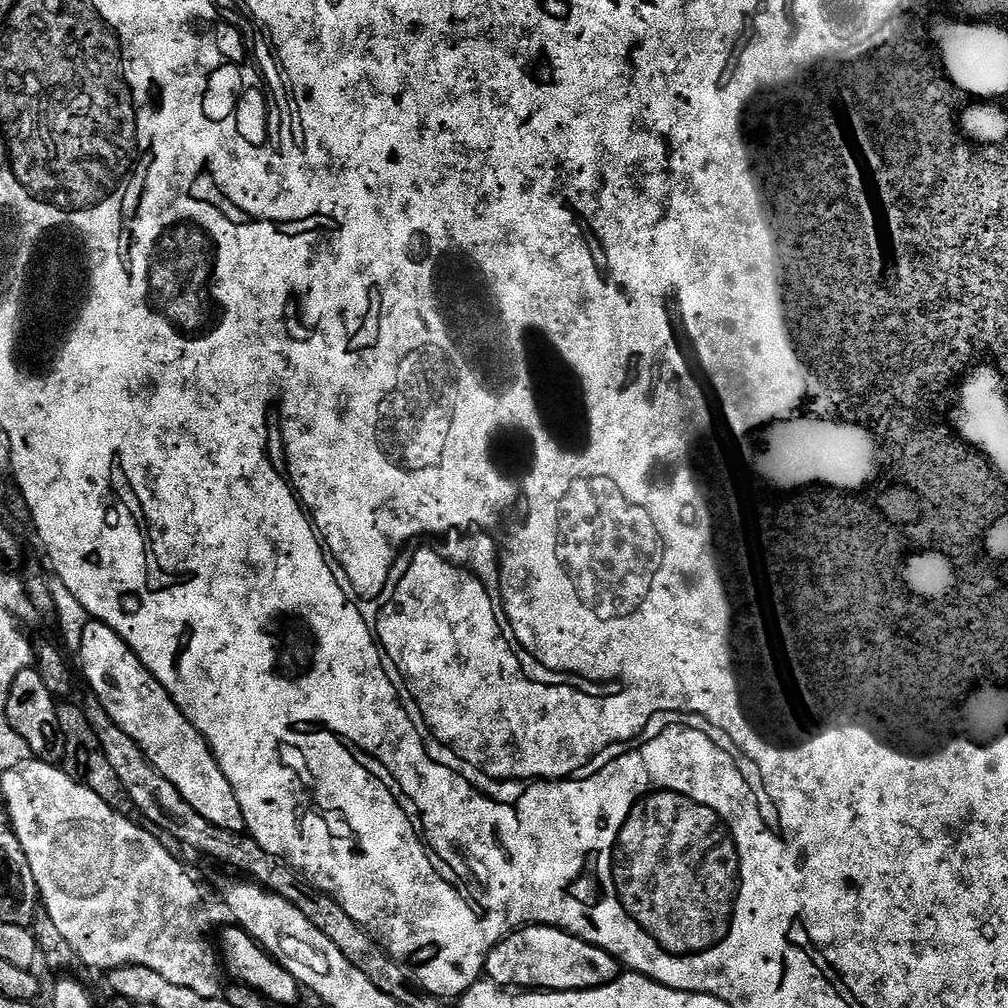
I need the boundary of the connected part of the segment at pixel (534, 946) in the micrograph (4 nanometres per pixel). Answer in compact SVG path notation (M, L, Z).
M534 924L521 928L505 936L488 956L486 965L487 979L499 984L505 990L543 990L546 992L585 992L591 988L600 988L604 984L612 984L622 974L622 965L606 950L594 946L590 942L582 942L582 938L571 936L561 928L548 928L545 924Z

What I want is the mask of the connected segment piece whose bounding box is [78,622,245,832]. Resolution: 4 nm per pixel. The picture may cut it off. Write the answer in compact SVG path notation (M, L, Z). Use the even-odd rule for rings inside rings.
M90 622L84 631L78 655L84 676L92 687L89 688L91 695L97 696L110 718L114 718L114 722L122 726L134 742L138 742L144 757L167 780L174 782L178 794L182 794L182 798L186 798L202 818L214 822L214 826L222 826L222 830L245 831L242 806L238 806L238 798L234 798L234 790L226 774L222 774L208 741L180 713L168 691L132 653L131 646L110 626Z

